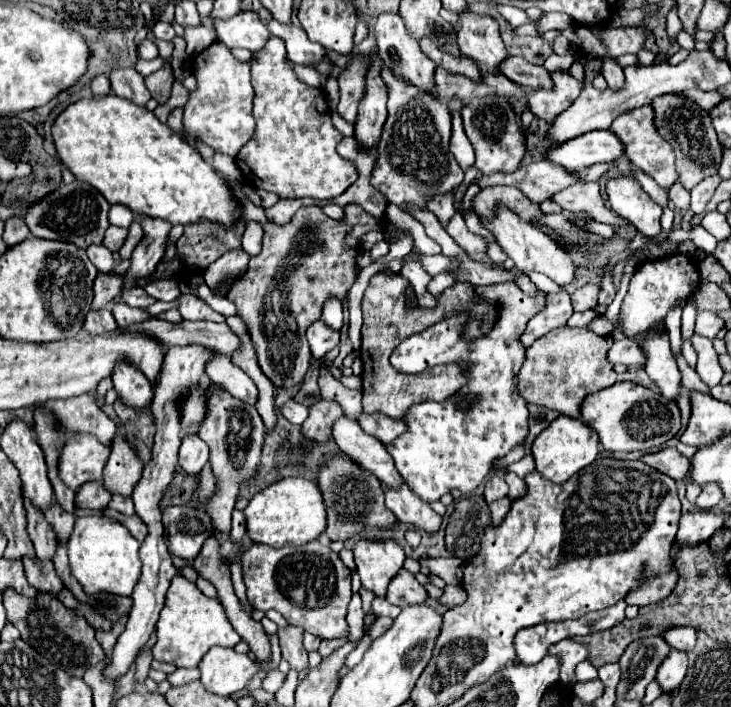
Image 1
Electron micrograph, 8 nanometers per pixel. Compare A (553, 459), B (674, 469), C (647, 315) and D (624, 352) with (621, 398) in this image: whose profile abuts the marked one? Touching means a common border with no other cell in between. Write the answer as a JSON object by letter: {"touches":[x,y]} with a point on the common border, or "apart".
{"A":{"touches":[591,429]},"B":{"touches":[654,450]},"C":{"touches":[667,397]},"D":"apart"}

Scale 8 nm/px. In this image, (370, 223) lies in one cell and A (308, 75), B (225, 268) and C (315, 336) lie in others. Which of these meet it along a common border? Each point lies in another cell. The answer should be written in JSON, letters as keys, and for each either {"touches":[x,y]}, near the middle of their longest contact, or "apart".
{"A":"apart","B":{"touches":[239,278]},"C":{"touches":[307,338]}}

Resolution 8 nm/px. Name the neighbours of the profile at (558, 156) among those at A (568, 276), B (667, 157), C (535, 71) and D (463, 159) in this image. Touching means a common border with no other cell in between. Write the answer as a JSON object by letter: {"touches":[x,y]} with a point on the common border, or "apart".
{"A":"apart","B":{"touches":[620,138]},"C":"apart","D":"apart"}

